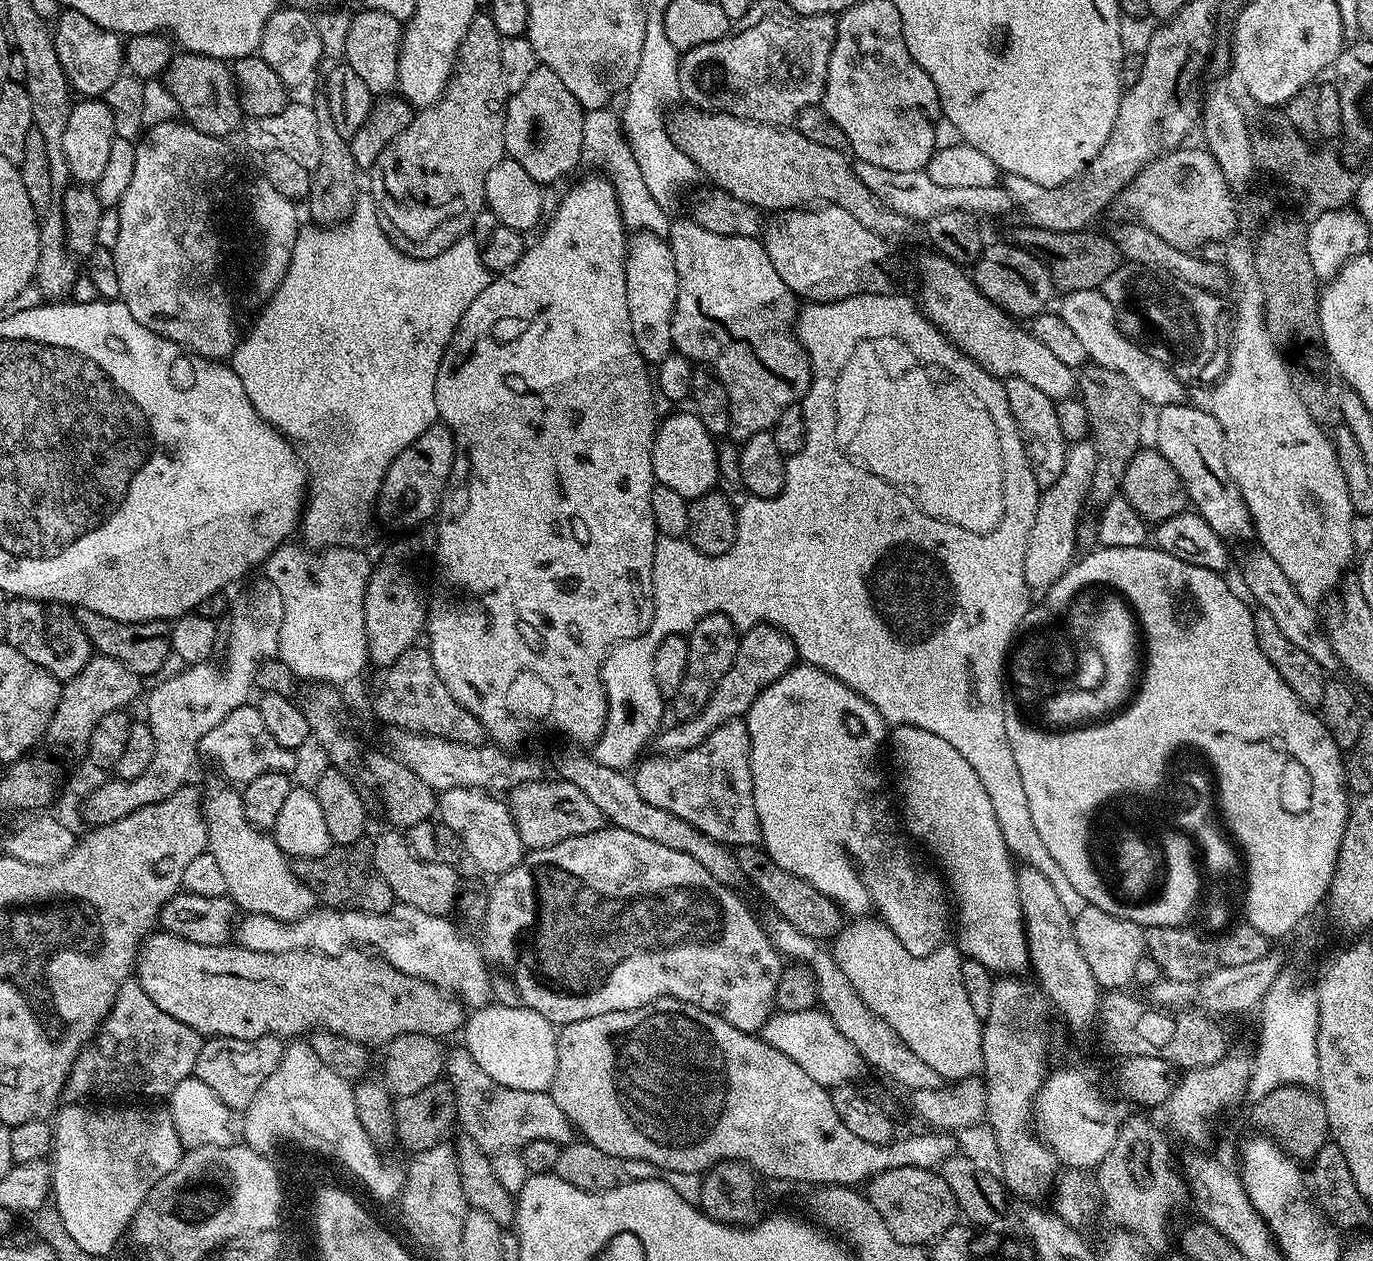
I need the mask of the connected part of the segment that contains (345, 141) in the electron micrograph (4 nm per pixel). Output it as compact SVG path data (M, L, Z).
M320 102L315 105L318 126L318 142L322 146L322 158L318 158L318 166L311 169L312 185L308 191L306 207L312 211L317 225L335 226L344 223L356 205L356 175L358 169L354 162L352 145L349 137L338 134L338 126L334 126L334 118L330 118L327 103Z

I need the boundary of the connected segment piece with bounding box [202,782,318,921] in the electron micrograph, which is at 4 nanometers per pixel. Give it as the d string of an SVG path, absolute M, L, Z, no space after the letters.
M219 783L203 793L202 807L208 835L206 851L214 854L222 875L226 877L228 899L244 914L266 914L284 921L302 918L317 907L316 897L296 877L289 857L271 835L255 828L246 818L240 792L227 783Z

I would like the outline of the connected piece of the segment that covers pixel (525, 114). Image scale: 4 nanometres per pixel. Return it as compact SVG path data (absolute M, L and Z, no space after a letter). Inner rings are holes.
M538 66L534 74L530 74L526 82L522 82L520 89L509 95L504 117L505 153L514 162L518 162L518 166L522 166L522 170L526 170L530 178L534 178L542 186L549 186L548 184L554 183L555 180L562 179L567 172L574 171L576 163L578 165L581 163L584 155L584 139L582 138L584 114L585 109L581 108L578 98L574 98L574 94L566 90L562 78L558 78L554 70Z

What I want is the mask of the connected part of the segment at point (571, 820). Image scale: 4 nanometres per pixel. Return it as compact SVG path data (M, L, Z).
M537 778L520 784L507 793L506 803L525 849L554 846L566 838L590 834L605 827L602 810L598 810L598 806L594 806L594 802L590 802L590 798L586 798L586 794L578 790L578 786L559 778L551 779Z

